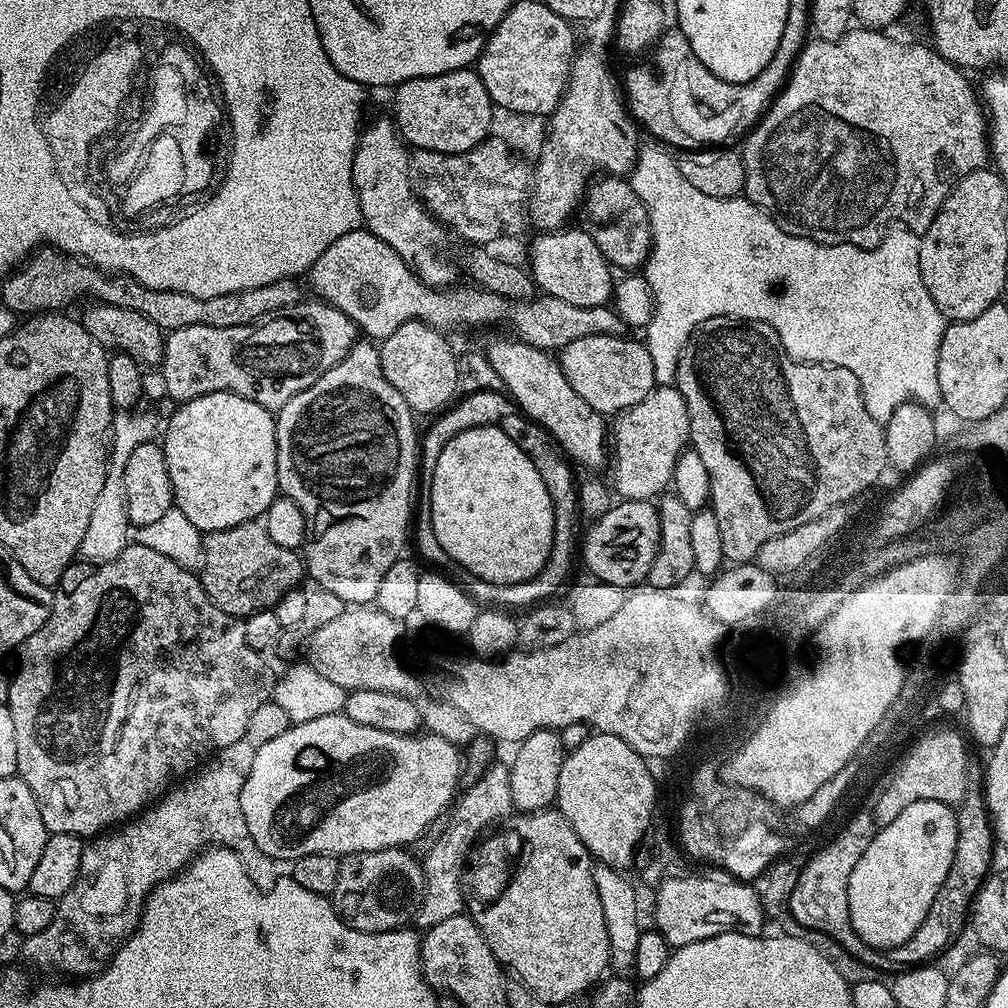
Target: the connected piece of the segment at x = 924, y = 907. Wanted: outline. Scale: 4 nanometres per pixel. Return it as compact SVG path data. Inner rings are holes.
M937 800L910 802L894 822L877 827L873 841L850 875L850 922L870 948L902 946L926 922L934 896L954 862L959 827L953 805Z

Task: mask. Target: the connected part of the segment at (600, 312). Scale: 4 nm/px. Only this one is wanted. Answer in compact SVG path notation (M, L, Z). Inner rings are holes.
M357 230L350 234L342 234L326 250L322 250L322 258L314 262L306 273L308 284L317 292L319 299L326 304L334 305L342 314L346 314L356 324L365 337L373 341L382 342L398 326L402 326L411 320L424 320L432 328L449 330L448 328L480 328L483 324L496 324L499 320L505 320L516 327L515 335L524 343L535 348L545 350L559 350L570 342L576 342L578 338L587 336L624 336L626 325L611 306L574 306L557 296L537 295L531 300L510 300L506 296L499 296L493 292L485 292L476 286L460 288L461 286L449 286L443 288L430 288L421 282L416 275L406 266L404 259L396 253L382 238L378 238L373 232Z

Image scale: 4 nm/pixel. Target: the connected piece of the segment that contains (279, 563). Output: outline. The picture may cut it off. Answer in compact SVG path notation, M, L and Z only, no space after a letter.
M251 520L204 536L204 562L198 575L218 610L243 618L267 608L275 609L282 594L305 579L306 569L299 551L278 546L260 520Z

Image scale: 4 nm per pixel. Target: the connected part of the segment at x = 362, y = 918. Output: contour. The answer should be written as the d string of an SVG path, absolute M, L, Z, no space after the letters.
M407 847L387 848L373 852L356 852L353 856L345 856L340 860L338 882L330 893L337 914L359 932L394 932L403 928L420 911L420 903L424 900L424 866L423 863Z

